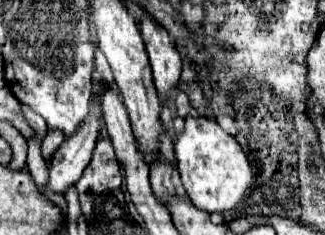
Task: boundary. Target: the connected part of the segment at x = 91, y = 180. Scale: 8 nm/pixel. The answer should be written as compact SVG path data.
M101 140L95 146L93 158L89 166L85 168L81 180L75 184L79 192L81 210L89 216L95 196L99 196L105 190L119 188L119 186L121 186L121 170L119 170L119 162L115 158L113 146L109 140Z

